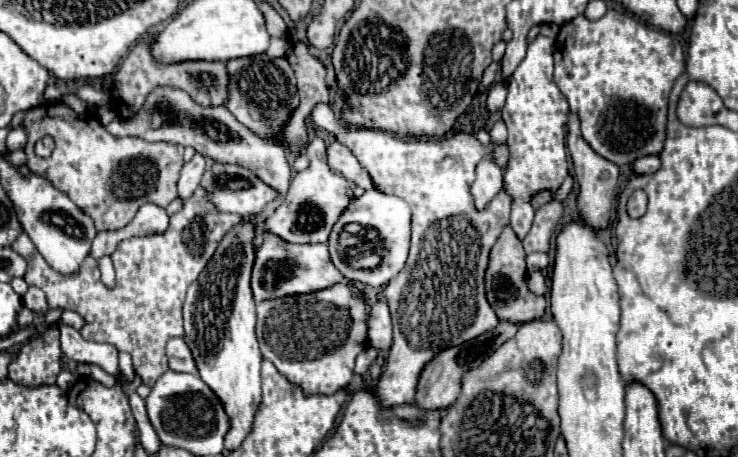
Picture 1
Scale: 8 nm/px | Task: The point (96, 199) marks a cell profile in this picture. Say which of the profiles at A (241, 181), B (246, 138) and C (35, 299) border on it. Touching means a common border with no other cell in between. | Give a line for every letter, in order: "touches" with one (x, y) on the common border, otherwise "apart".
A: apart
B: touches (141, 137)
C: apart

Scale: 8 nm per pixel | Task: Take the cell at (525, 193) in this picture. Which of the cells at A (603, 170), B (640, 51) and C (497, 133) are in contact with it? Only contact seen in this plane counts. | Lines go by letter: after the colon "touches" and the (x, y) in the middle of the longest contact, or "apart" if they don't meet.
A: touches (565, 143)
B: touches (553, 78)
C: touches (506, 128)

